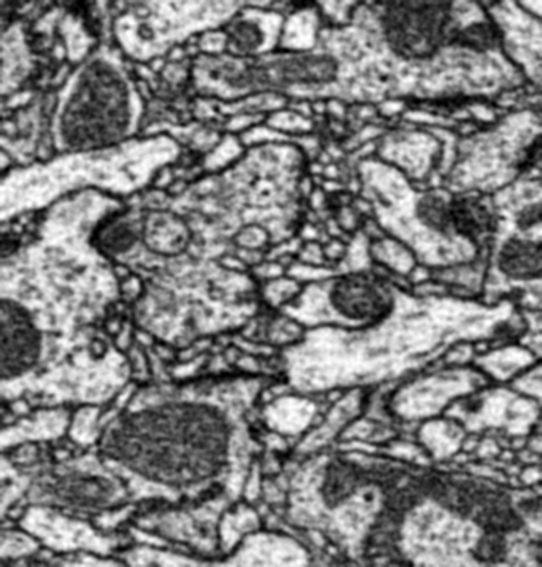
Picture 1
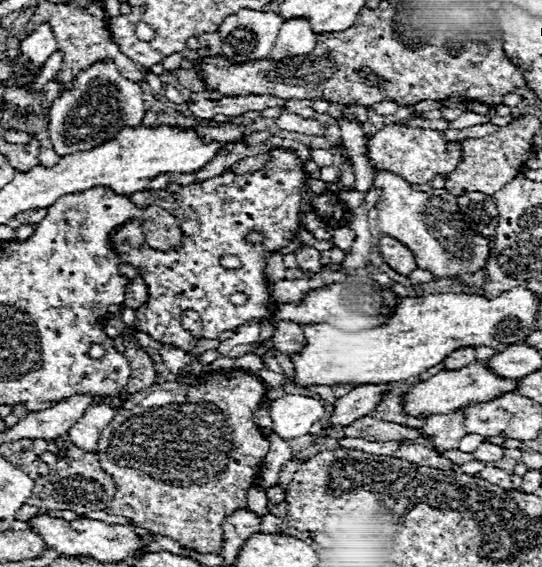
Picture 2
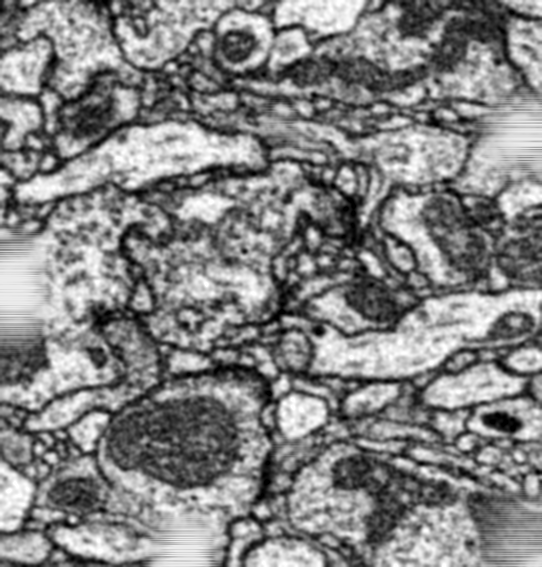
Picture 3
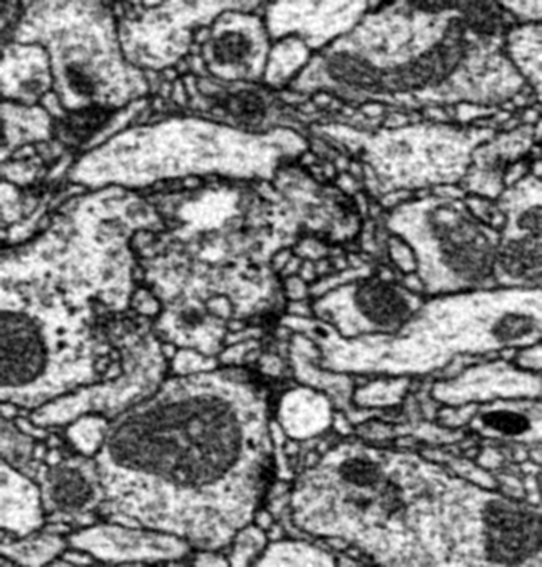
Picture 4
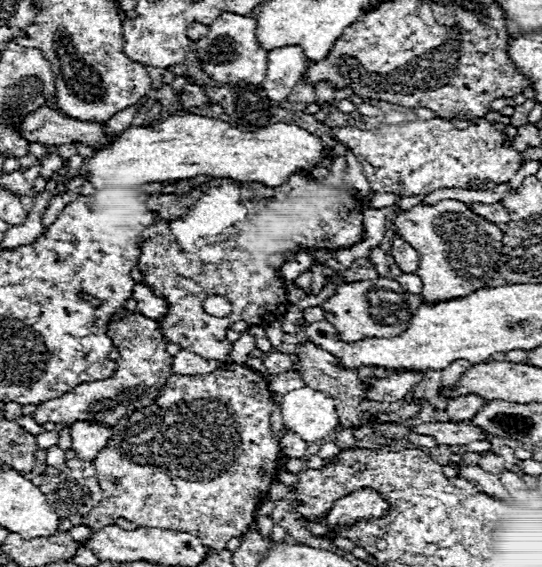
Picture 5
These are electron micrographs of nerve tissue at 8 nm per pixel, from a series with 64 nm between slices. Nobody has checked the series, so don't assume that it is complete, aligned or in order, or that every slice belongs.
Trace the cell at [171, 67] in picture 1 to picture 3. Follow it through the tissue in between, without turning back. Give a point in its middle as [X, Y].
[199, 82]

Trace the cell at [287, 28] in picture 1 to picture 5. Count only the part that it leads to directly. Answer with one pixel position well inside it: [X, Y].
[285, 67]

